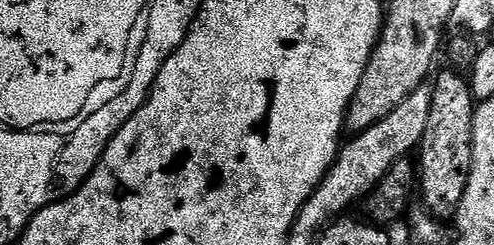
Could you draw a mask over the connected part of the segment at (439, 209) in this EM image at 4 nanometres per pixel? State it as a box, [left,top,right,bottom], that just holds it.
[420,70,476,218]

